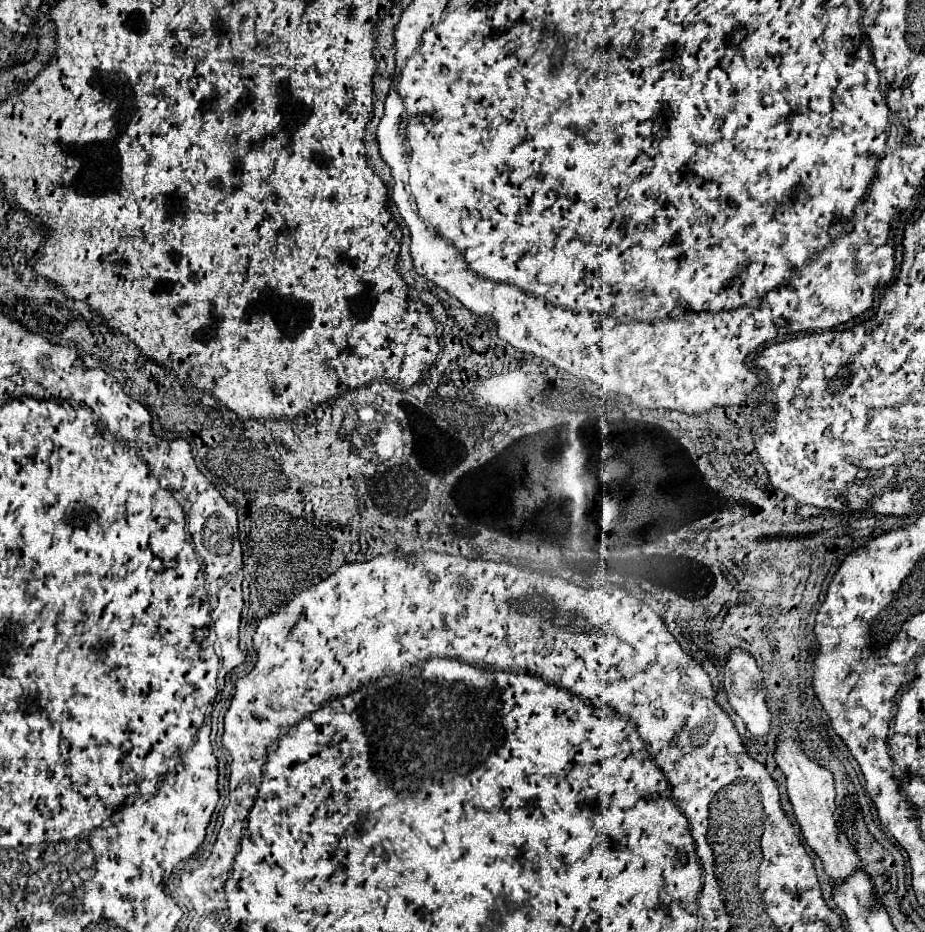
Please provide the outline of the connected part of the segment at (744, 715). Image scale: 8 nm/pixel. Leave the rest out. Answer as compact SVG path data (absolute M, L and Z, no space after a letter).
M733 649L729 653L729 661L725 665L725 673L723 673L723 683L729 695L729 703L735 709L735 713L745 721L745 727L749 729L749 733L757 739L767 737L769 727L771 727L771 711L767 709L765 703L765 693L763 693L763 685L761 685L761 671L755 665L755 659L751 659L751 655L747 655L741 649Z

